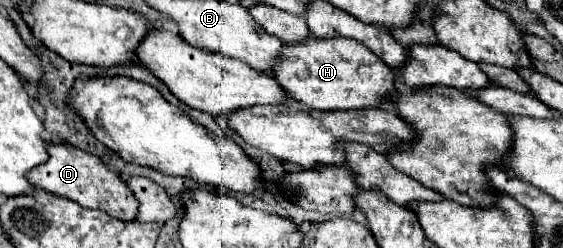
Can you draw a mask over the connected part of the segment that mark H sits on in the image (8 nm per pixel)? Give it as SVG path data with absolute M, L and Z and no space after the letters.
M310 36L298 44L284 44L282 64L274 68L274 80L286 88L290 98L314 110L376 108L382 104L382 98L394 90L394 72L364 44L340 36L334 40Z

